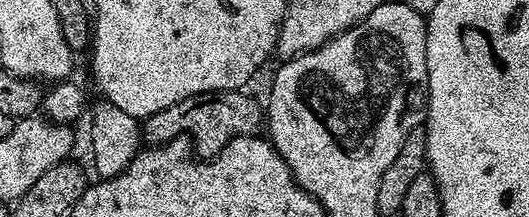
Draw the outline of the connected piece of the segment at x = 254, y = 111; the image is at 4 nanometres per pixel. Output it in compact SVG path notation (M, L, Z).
M242 90L203 93L183 99L171 107L165 107L144 120L144 140L148 144L156 145L164 144L175 136L188 136L192 140L194 152L200 158L213 158L234 138L252 136L260 130L263 123L262 106L246 93Z

